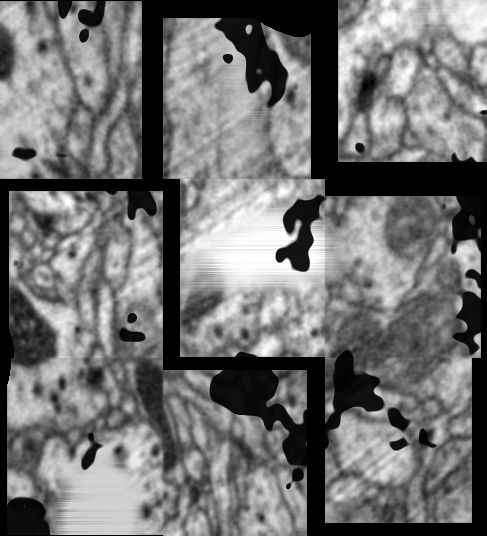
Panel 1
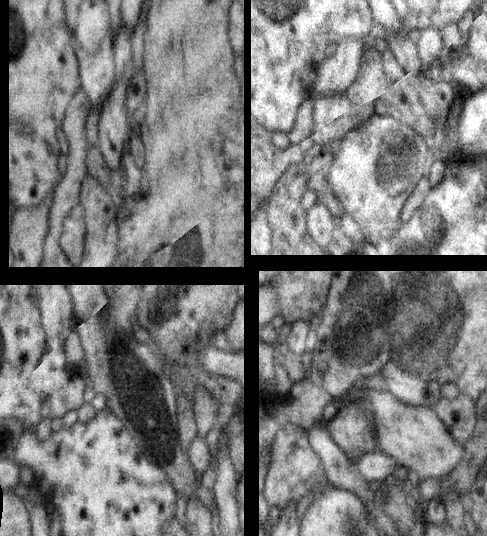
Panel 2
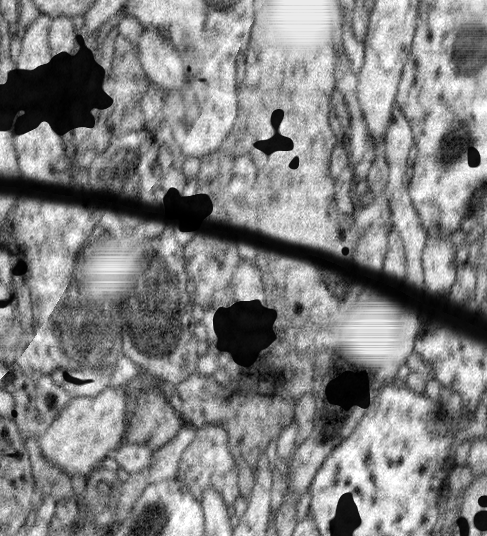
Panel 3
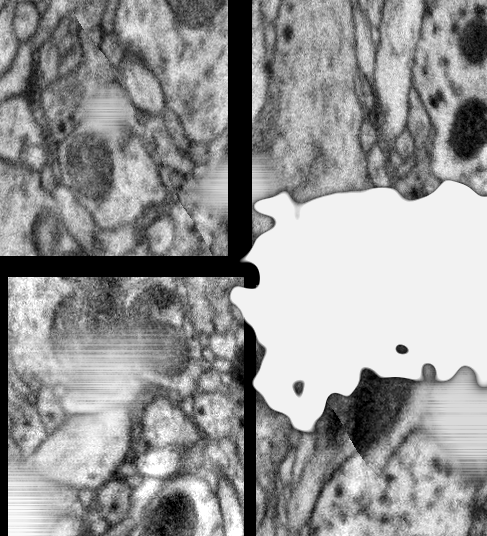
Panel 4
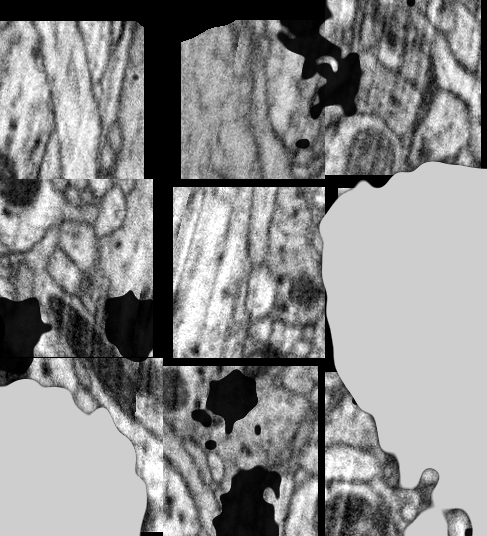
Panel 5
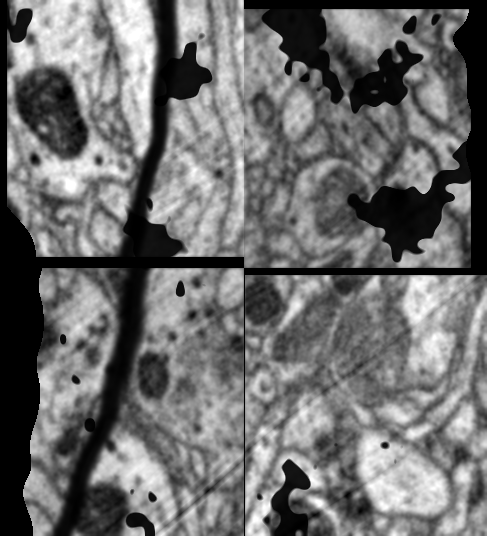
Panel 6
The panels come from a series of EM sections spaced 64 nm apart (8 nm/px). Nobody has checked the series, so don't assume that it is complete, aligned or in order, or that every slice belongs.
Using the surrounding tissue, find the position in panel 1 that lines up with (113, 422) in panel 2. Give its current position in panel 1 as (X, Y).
(138, 426)

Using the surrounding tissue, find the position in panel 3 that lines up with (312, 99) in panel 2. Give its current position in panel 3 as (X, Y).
(183, 87)

